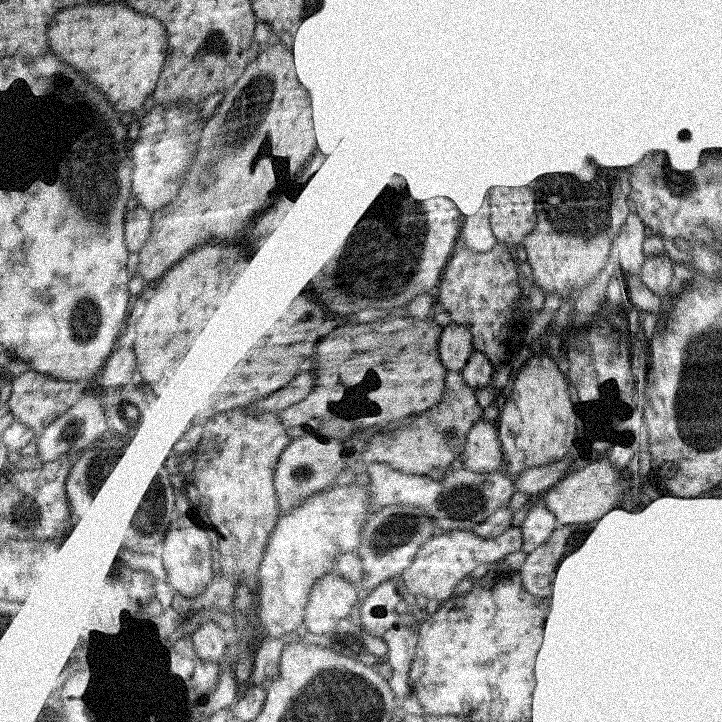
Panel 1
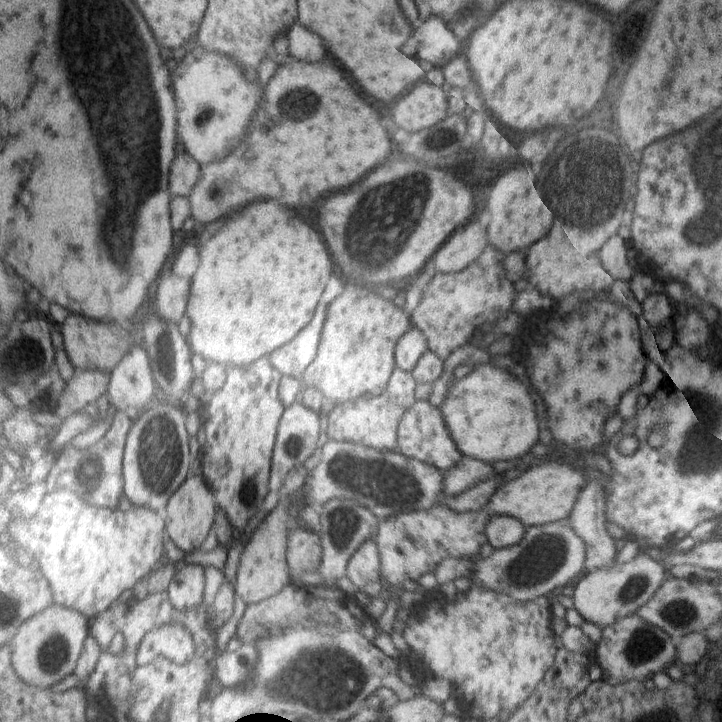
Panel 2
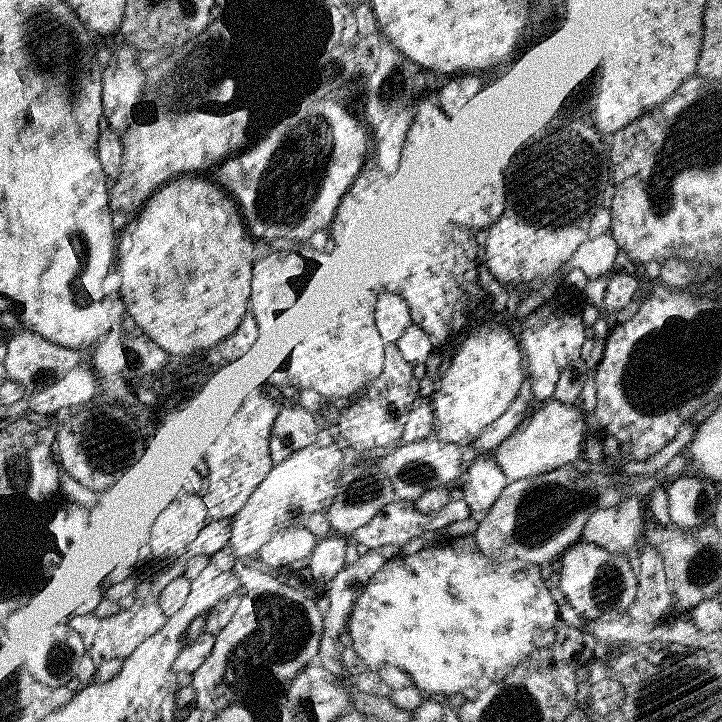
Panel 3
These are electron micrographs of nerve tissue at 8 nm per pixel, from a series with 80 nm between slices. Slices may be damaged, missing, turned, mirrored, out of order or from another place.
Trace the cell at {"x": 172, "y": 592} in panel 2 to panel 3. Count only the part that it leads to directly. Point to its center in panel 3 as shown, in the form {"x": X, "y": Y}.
{"x": 174, "y": 596}

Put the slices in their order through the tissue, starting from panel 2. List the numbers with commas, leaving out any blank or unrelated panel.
2, 1, 3

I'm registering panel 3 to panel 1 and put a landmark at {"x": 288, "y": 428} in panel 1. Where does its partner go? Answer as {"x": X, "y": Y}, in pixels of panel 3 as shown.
{"x": 275, "y": 392}

